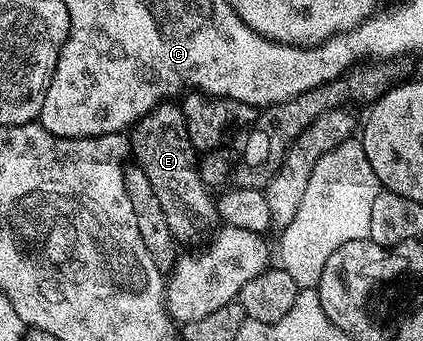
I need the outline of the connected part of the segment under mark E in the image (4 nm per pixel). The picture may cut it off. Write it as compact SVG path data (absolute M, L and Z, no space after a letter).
M165 100L146 112L131 127L130 154L135 165L145 170L177 243L192 242L200 237L203 239L209 232L217 229L216 203L213 195L208 195L211 194L210 188L200 175L198 152L190 144L190 132L186 132L183 105Z

